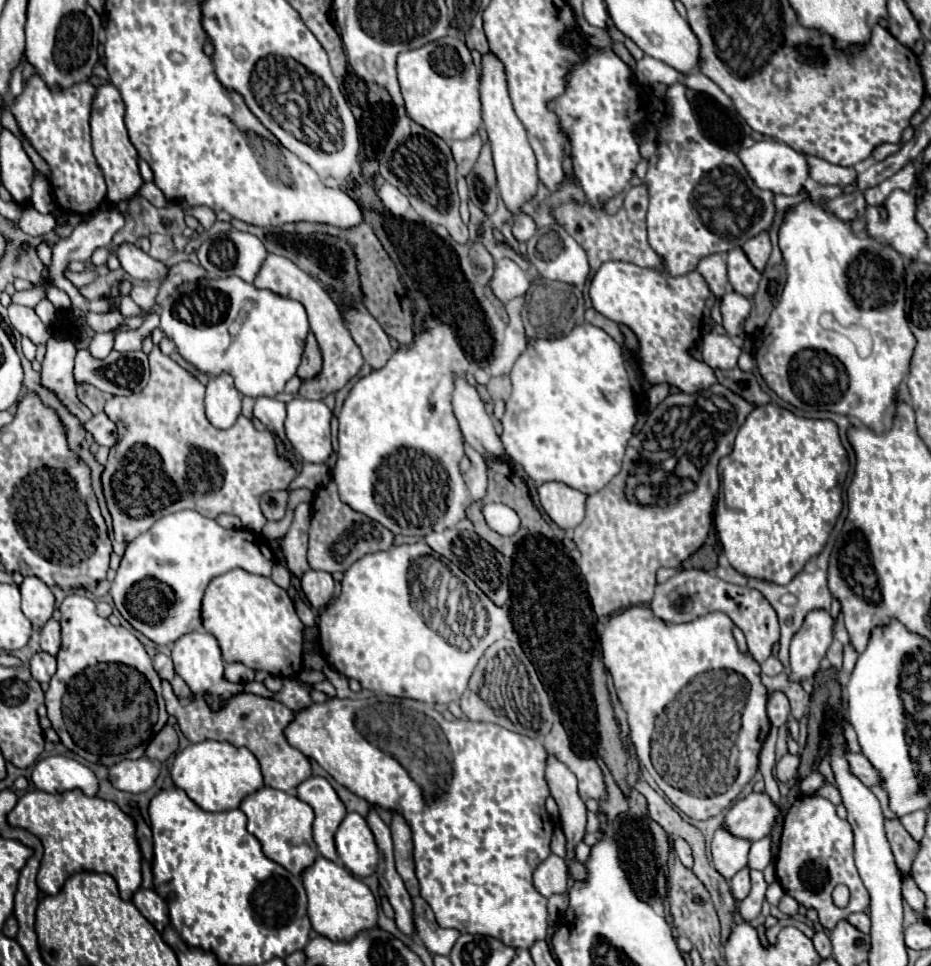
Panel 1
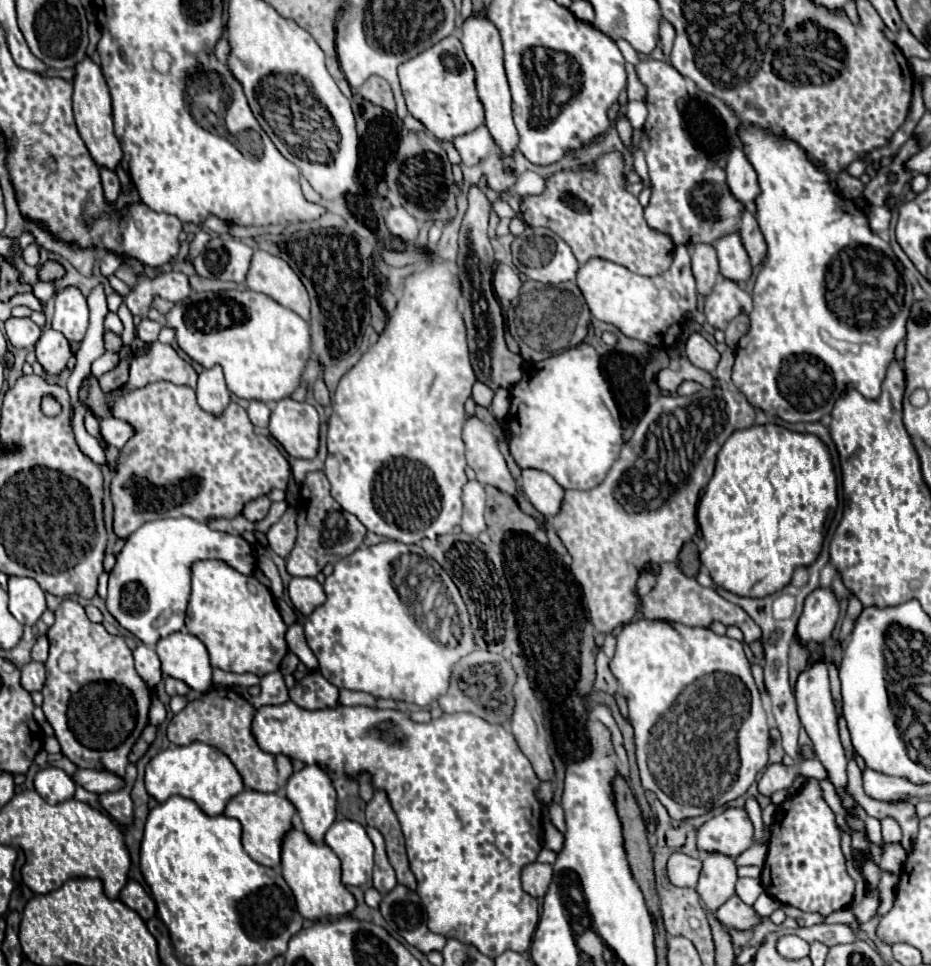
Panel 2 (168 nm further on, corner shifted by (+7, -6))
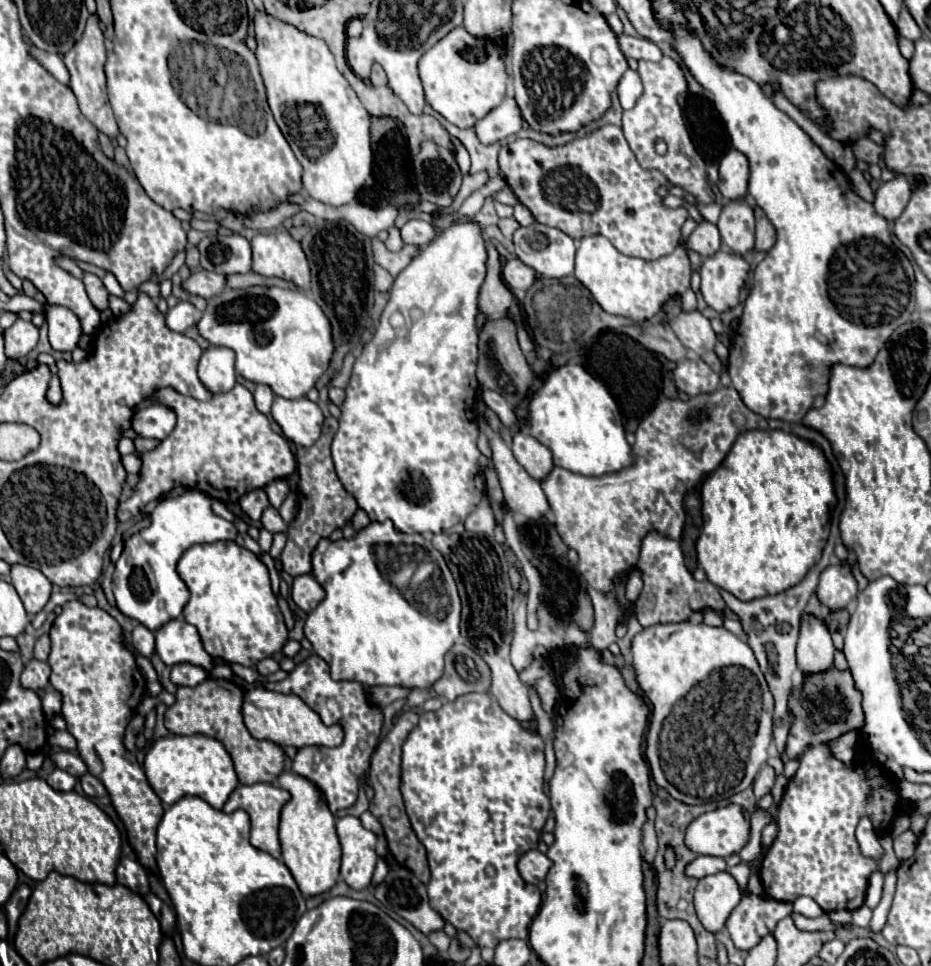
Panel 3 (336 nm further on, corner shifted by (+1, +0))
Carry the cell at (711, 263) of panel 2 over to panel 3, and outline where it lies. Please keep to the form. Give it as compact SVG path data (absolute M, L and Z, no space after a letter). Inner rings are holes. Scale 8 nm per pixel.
M706 220L696 226L696 230L688 236L684 244L686 250L692 250L702 256L712 256L712 252L718 252L720 246L722 246L722 240L720 240L718 228Z

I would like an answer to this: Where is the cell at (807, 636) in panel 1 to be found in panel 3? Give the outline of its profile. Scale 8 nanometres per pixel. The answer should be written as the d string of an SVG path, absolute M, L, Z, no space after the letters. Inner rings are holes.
M842 562L838 566L828 566L818 584L818 598L822 604L826 604L830 610L846 608L850 598L854 598L858 592L856 578L852 576L852 568L848 562Z

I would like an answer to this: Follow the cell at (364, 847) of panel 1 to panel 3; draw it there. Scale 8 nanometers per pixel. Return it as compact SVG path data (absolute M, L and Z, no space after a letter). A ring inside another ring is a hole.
M356 816L336 820L336 832L342 844L340 876L354 890L368 888L376 866L376 834L366 830Z

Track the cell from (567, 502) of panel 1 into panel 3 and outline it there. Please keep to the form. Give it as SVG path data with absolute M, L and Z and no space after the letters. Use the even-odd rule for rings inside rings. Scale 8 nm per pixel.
M514 432L512 452L516 460L524 466L524 470L536 480L542 480L554 466L550 450L526 432Z

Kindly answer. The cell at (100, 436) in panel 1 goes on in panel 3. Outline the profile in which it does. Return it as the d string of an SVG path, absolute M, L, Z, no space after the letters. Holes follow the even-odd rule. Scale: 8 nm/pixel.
M148 404L132 418L132 428L142 438L164 440L176 426L176 412L164 404Z

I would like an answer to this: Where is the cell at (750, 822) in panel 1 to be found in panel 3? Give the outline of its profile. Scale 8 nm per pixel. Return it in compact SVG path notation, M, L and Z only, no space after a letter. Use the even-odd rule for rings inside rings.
M728 804L724 808L716 808L712 812L704 812L698 818L694 818L686 830L684 844L696 852L696 854L706 854L706 856L720 856L726 858L730 854L736 854L744 848L748 842L748 832L750 832L750 816L742 806Z

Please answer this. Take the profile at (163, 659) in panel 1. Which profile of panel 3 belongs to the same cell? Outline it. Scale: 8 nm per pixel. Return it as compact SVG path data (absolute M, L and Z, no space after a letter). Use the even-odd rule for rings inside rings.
M138 624L134 630L132 630L132 644L134 648L142 654L142 656L152 656L154 652L154 632L150 632L146 626Z

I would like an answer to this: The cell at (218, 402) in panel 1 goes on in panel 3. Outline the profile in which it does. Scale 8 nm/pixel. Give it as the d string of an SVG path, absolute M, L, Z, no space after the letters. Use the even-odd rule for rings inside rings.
M208 346L202 350L198 362L198 378L214 394L232 390L236 384L234 352L224 346Z

